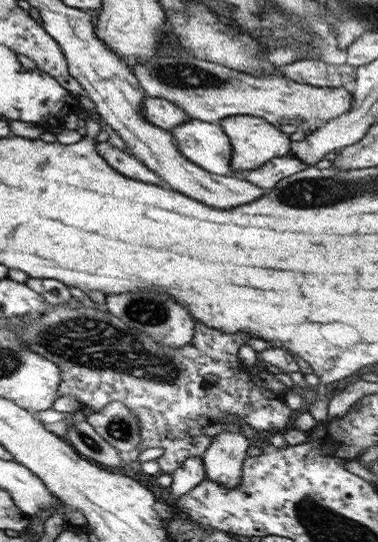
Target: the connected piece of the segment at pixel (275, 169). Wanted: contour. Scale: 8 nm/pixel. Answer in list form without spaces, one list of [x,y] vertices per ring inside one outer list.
[[[284,155],[284,157],[274,157],[266,161],[262,167],[256,169],[254,175],[247,176],[247,178],[252,185],[257,185],[267,191],[272,189],[280,179],[298,173],[306,167],[307,165],[302,161],[298,161],[291,155]]]

